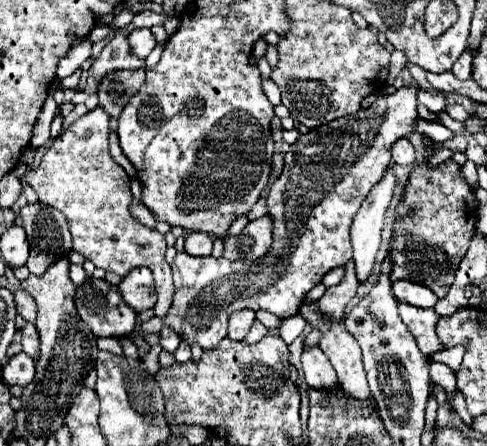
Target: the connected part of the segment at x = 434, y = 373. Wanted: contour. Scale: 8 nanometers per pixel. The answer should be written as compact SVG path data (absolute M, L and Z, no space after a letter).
M431 363L431 381L441 385L447 393L449 391L457 391L457 383L455 383L455 373L453 369L449 369L445 363Z

